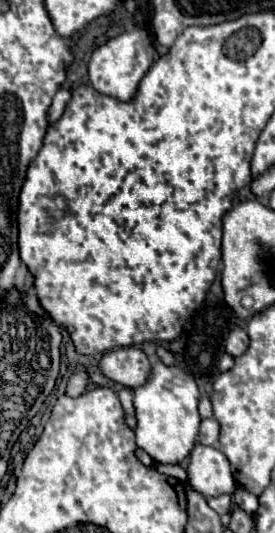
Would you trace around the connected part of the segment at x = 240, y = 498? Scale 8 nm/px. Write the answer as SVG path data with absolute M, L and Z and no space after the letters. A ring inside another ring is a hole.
M238 488L238 490L234 492L234 502L236 502L242 510L246 510L248 514L256 512L256 508L258 508L258 498L256 498L254 494L250 494L248 490L244 490L244 488Z

